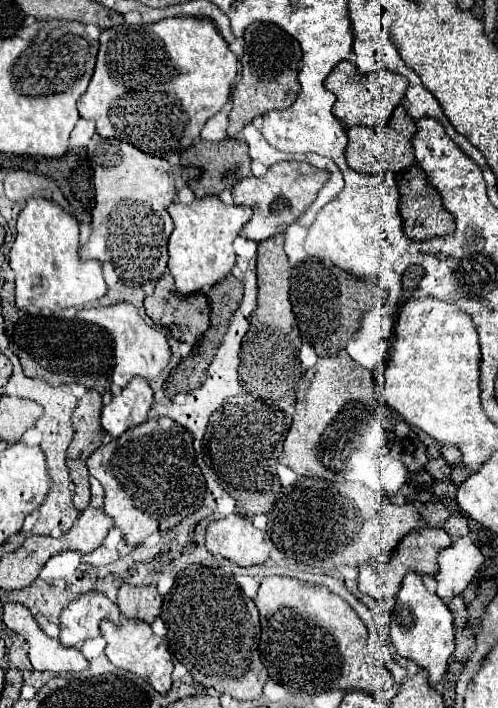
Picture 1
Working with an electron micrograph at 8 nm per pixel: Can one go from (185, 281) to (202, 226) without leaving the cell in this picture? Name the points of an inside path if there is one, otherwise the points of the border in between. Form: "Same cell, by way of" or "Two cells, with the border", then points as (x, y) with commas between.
Same cell, by way of (189, 273)

